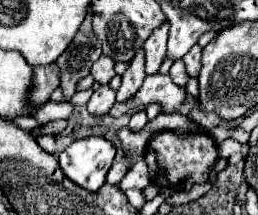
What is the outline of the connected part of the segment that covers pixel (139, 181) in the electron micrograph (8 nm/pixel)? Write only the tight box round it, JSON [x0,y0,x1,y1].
[118,159,150,191]

